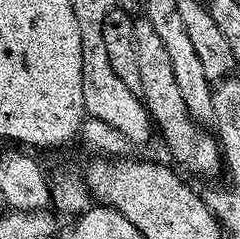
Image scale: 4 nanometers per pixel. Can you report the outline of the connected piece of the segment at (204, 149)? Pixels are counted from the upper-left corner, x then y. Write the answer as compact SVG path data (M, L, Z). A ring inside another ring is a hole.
M145 18L135 19L132 24L132 68L136 73L136 88L140 93L140 99L146 105L151 121L156 125L157 135L158 132L162 135L162 140L170 151L169 159L179 169L187 168L198 176L216 175L218 167L223 167L224 156L215 141L213 144L212 141L202 137L202 132L198 129L201 128L199 121L190 115L184 94L180 94L176 86L172 58L168 58L168 50L164 50L164 42L160 34L156 34L152 22Z

